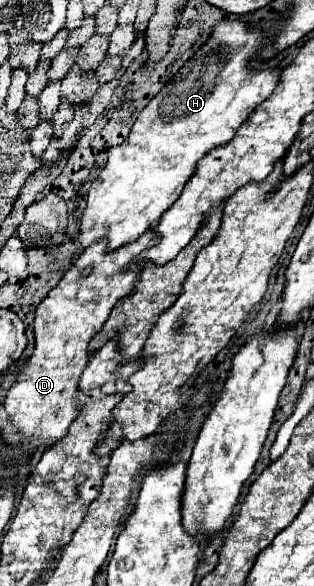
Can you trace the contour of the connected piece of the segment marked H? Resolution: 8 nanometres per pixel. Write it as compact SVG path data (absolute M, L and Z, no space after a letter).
M224 20L216 26L212 38L194 54L192 60L162 88L162 92L150 100L134 122L130 136L124 144L110 150L110 158L100 176L92 182L88 192L88 204L80 220L80 234L76 238L78 252L84 252L92 242L106 238L108 250L118 250L122 244L138 240L152 228L154 222L178 200L182 188L192 178L196 162L206 156L212 148L218 148L232 140L240 124L250 112L262 104L278 84L280 68L250 68L254 54L262 48L262 28L250 28L240 20Z

